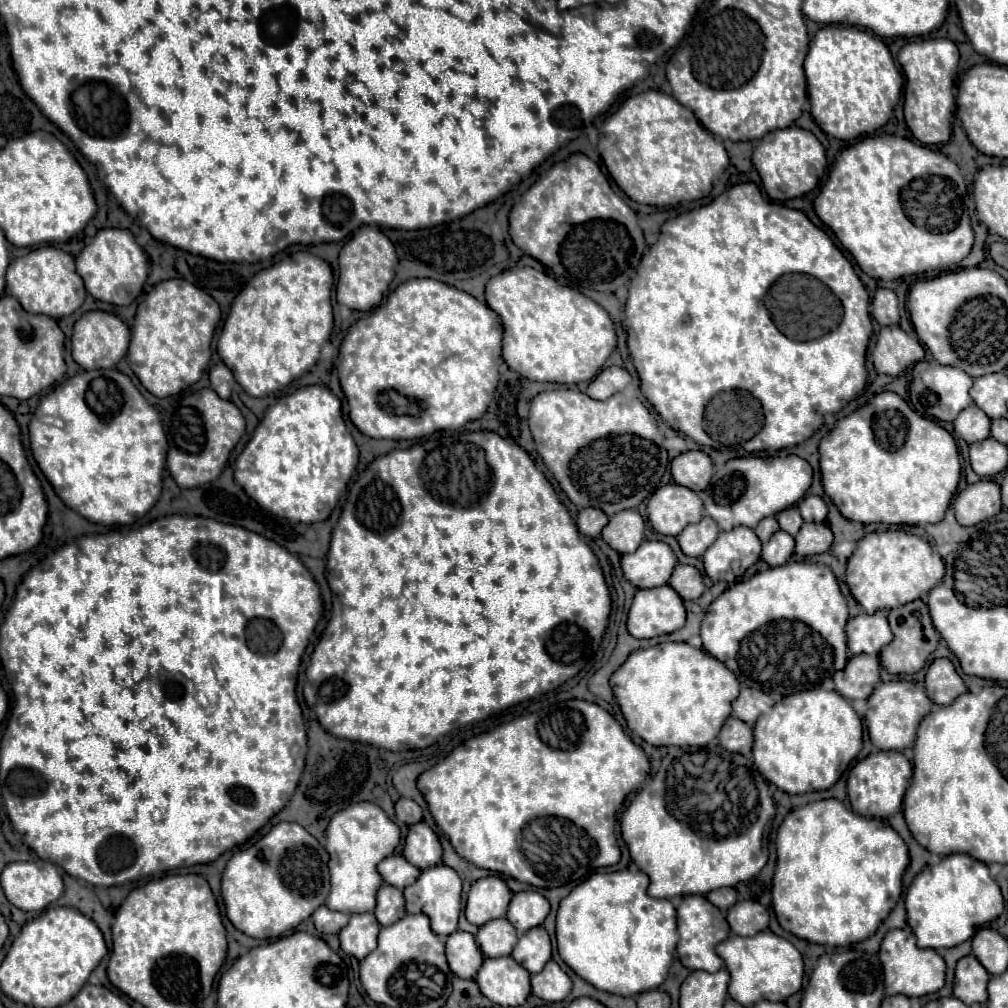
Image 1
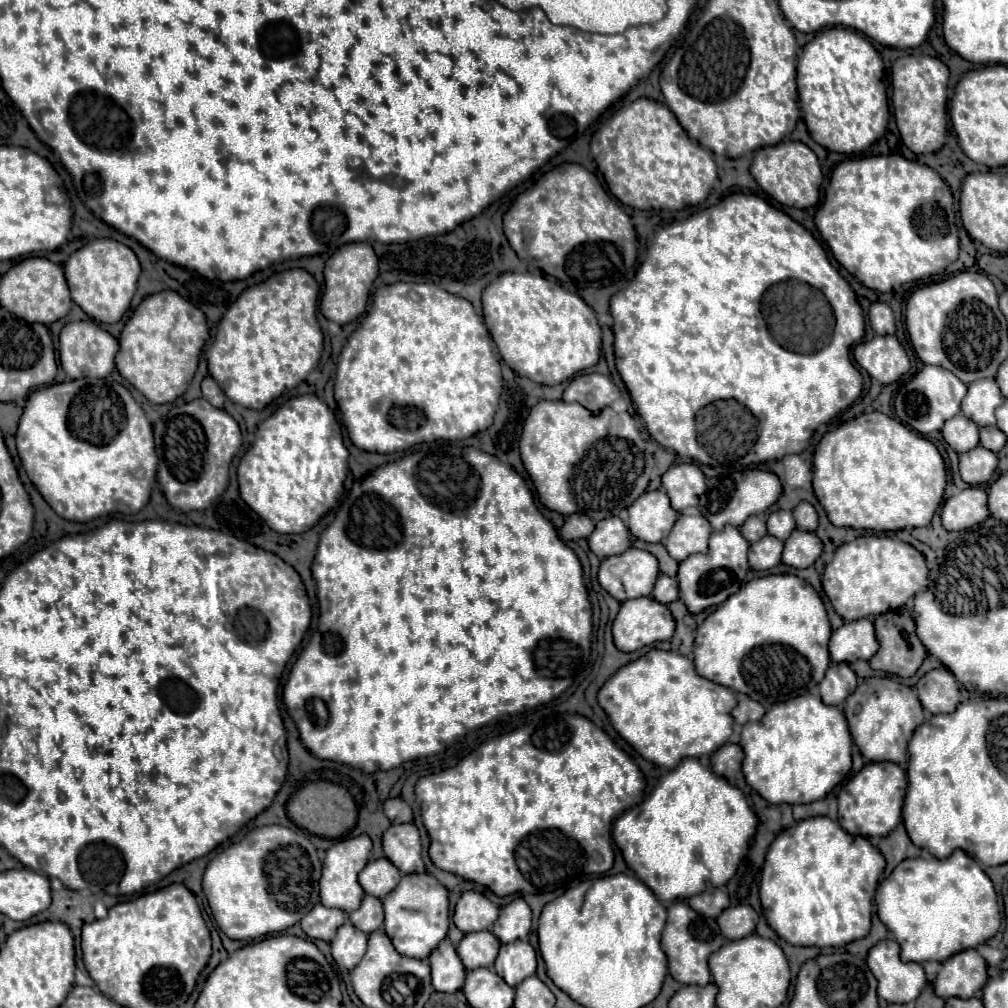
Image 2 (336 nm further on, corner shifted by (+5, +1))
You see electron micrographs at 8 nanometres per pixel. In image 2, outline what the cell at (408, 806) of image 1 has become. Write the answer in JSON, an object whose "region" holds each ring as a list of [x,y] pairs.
{"region":[[[389,798],[389,800],[385,800],[383,810],[385,810],[385,816],[393,824],[403,824],[403,822],[411,822],[413,820],[413,814],[411,814],[409,804],[403,802],[401,798]]]}

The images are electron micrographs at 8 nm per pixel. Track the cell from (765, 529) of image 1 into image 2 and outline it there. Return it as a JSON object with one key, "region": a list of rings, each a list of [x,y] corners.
{"region":[[[751,516],[739,530],[743,532],[743,538],[745,538],[747,542],[761,540],[761,538],[767,534],[767,528],[765,528],[765,516]]]}

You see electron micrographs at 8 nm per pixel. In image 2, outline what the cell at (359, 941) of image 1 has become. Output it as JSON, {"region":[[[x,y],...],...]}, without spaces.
{"region":[[[351,922],[343,924],[335,940],[331,942],[331,956],[345,970],[355,968],[355,964],[359,964],[359,960],[363,958],[365,950],[367,950],[367,934],[359,932]]]}

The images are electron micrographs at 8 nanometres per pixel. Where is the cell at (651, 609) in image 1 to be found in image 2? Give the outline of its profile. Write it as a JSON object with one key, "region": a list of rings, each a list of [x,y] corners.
{"region":[[[651,596],[625,600],[621,604],[619,614],[613,620],[613,640],[615,640],[615,646],[623,652],[635,652],[635,650],[649,646],[653,642],[669,640],[673,636],[673,632],[675,632],[675,620],[671,616],[669,608],[665,604],[659,604]]]}

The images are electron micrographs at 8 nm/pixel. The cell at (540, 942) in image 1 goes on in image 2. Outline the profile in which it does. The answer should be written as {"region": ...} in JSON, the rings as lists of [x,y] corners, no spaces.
{"region":[[[517,940],[511,944],[501,944],[499,956],[495,960],[495,974],[501,976],[509,986],[517,986],[527,976],[533,976],[537,968],[537,956],[529,942]]]}

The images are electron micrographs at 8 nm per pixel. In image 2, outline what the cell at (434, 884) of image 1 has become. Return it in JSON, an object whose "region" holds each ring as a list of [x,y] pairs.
{"region":[[[407,874],[391,896],[383,898],[385,922],[383,930],[401,956],[425,960],[449,930],[449,898],[443,884],[431,874]]]}

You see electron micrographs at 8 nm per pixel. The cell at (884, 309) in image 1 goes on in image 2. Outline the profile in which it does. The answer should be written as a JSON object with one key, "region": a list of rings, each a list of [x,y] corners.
{"region":[[[875,302],[869,308],[869,324],[871,328],[879,334],[879,336],[887,336],[887,334],[895,334],[895,318],[893,312],[887,304],[883,302]]]}

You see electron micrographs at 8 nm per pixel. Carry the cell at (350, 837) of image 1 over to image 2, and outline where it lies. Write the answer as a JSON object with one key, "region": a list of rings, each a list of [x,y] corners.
{"region":[[[361,834],[357,838],[341,840],[327,850],[327,856],[323,860],[323,876],[319,880],[319,896],[321,896],[321,904],[325,908],[339,908],[347,914],[353,912],[355,908],[359,908],[361,898],[363,898],[365,892],[357,882],[357,874],[367,864],[369,852],[371,852],[371,840],[365,834]]]}

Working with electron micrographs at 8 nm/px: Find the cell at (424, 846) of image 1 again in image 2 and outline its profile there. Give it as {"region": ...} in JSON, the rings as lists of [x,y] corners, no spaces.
{"region":[[[391,824],[383,834],[383,852],[403,874],[423,874],[421,838],[415,824]]]}

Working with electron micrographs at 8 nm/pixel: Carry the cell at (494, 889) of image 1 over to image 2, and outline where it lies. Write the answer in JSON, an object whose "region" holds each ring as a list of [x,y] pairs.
{"region":[[[465,892],[455,906],[453,922],[465,934],[491,930],[491,924],[497,920],[497,914],[499,914],[499,908],[483,894]]]}

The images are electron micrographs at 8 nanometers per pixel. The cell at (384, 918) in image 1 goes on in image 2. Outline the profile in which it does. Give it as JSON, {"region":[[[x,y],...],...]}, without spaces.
{"region":[[[363,896],[361,906],[349,914],[349,922],[355,924],[365,934],[371,934],[375,930],[383,928],[383,904],[379,898]]]}

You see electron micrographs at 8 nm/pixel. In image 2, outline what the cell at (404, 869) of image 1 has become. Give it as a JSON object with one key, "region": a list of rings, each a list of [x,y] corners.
{"region":[[[371,860],[361,872],[359,872],[359,884],[365,890],[365,894],[375,898],[385,898],[401,880],[401,872],[387,860]]]}

